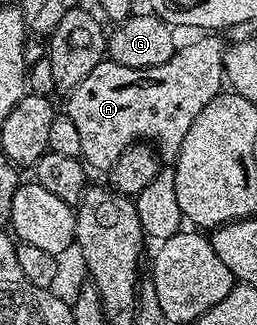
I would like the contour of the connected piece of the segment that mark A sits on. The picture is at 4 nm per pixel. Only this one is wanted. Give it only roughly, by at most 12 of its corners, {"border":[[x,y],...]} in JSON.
{"border":[[200,35],[158,67],[107,59],[66,97],[85,166],[175,162],[225,84]]}

